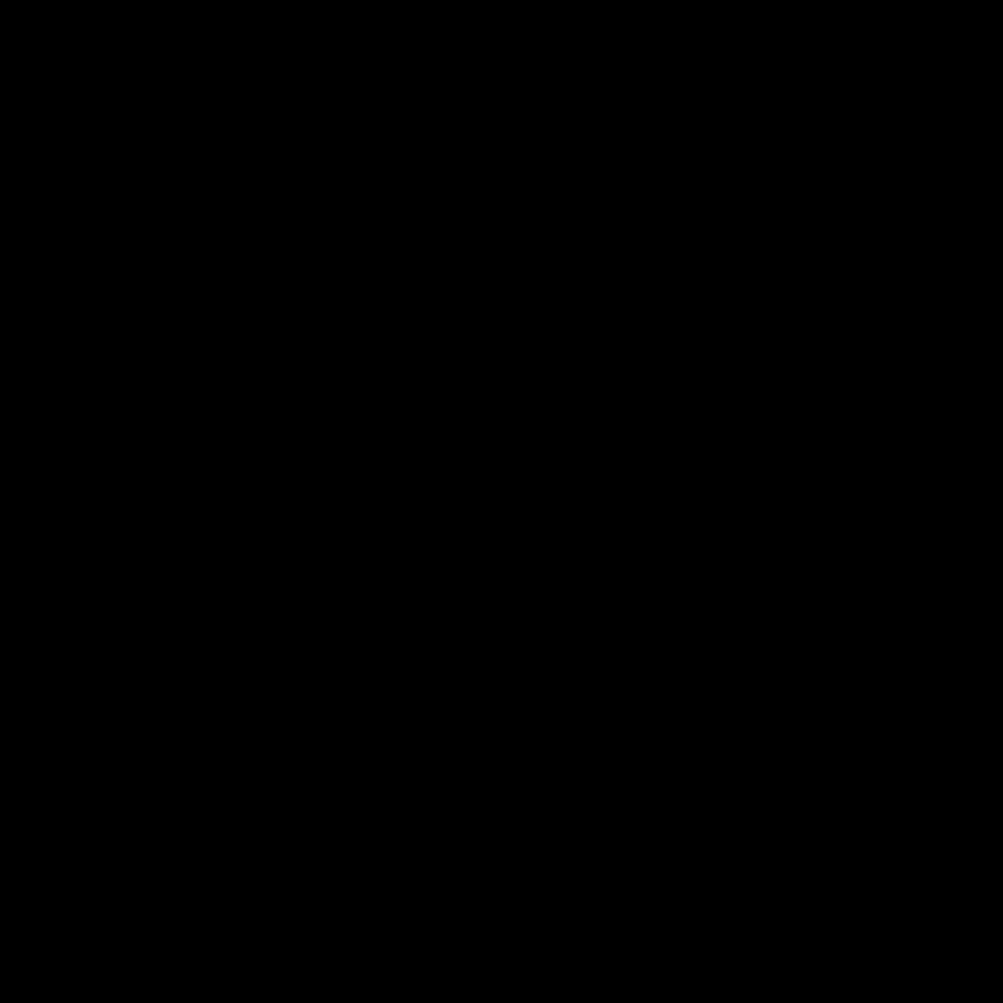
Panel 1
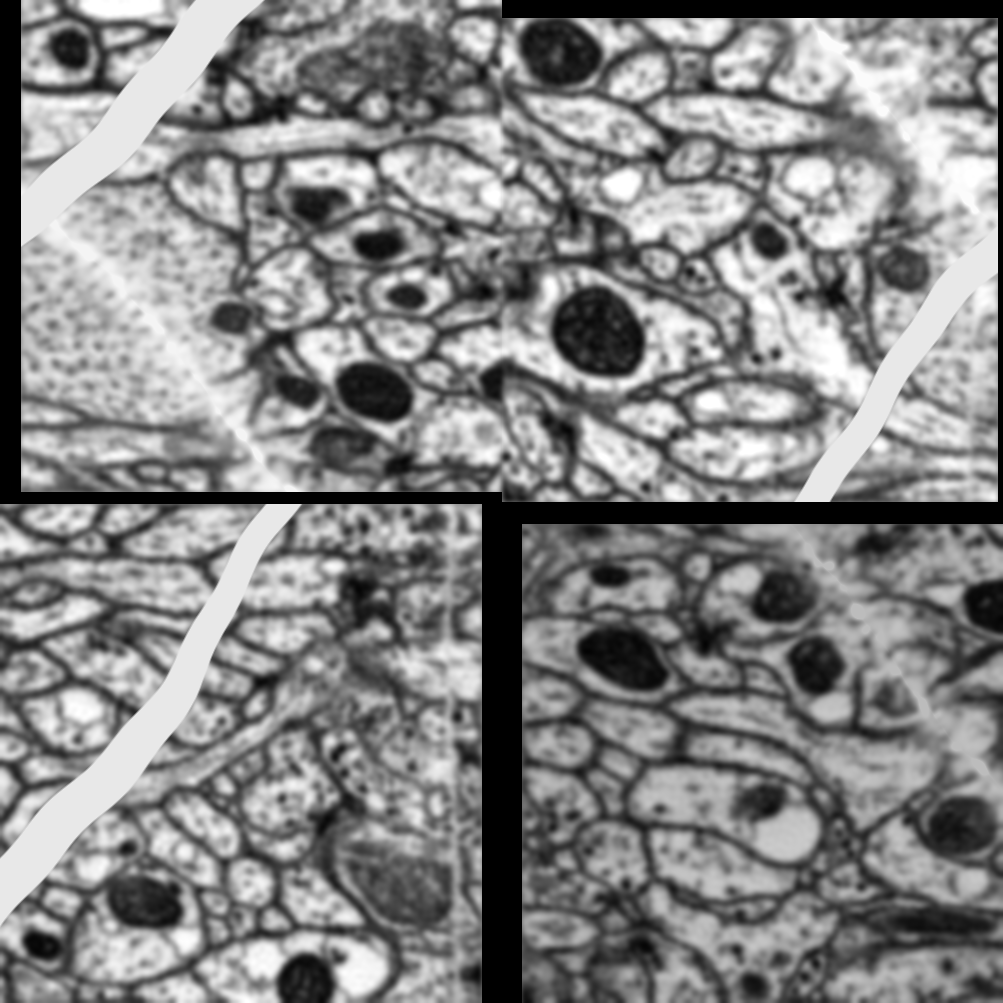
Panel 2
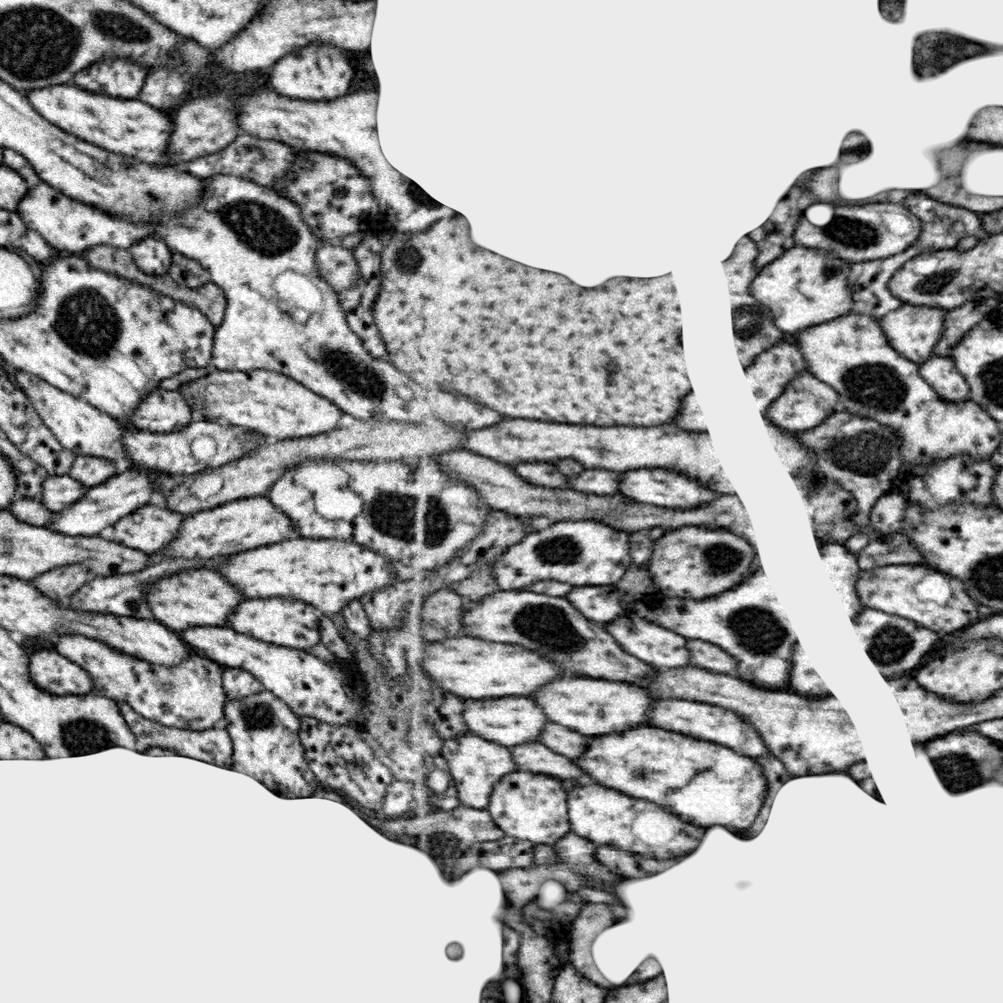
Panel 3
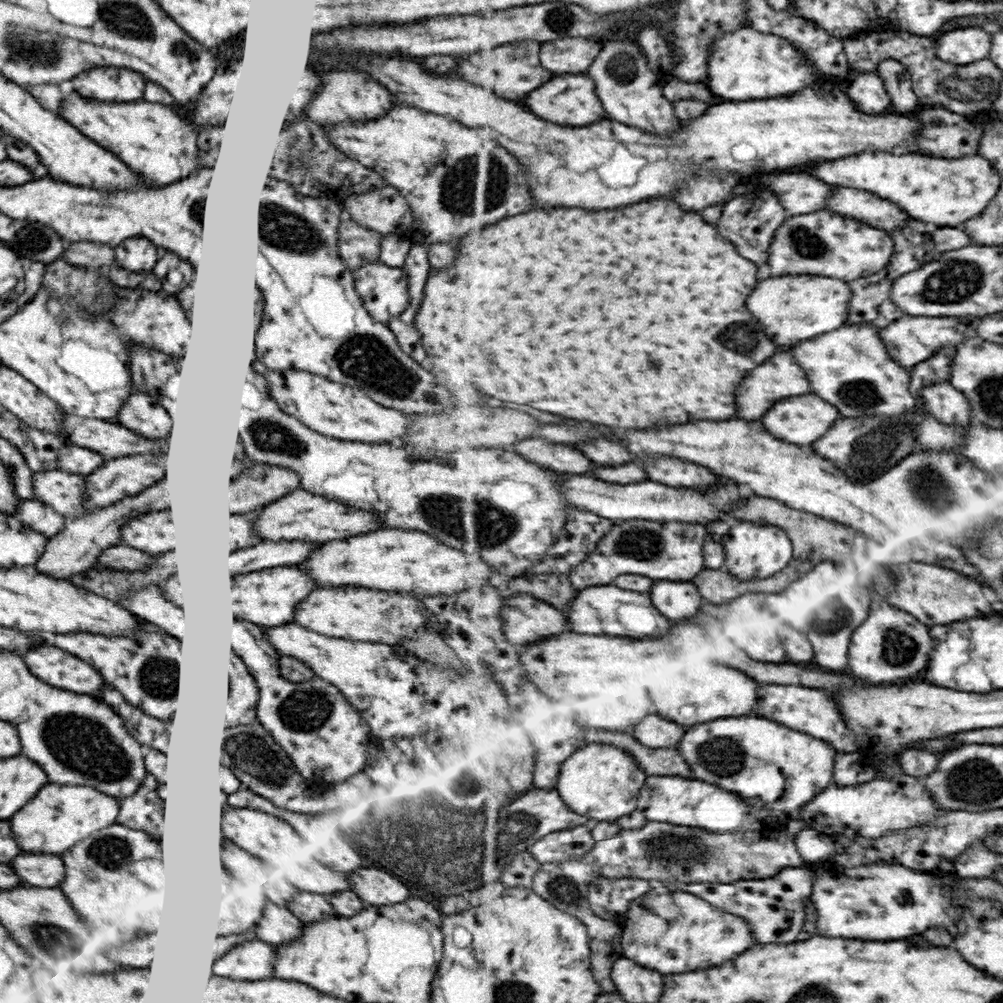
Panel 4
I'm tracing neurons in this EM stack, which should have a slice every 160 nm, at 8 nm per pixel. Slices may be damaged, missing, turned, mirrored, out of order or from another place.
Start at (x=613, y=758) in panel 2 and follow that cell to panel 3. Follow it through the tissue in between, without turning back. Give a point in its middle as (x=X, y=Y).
(x=562, y=740)

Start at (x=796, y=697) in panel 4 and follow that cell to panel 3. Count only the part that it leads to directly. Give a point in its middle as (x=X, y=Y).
(x=718, y=725)

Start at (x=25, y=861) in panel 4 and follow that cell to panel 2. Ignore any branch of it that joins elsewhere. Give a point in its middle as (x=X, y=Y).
(x=64, y=903)

